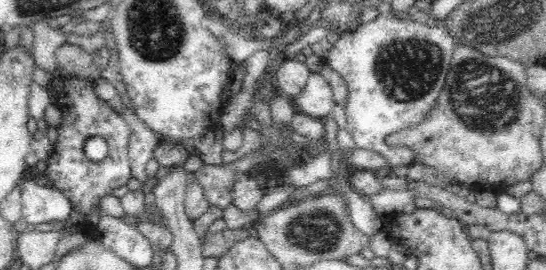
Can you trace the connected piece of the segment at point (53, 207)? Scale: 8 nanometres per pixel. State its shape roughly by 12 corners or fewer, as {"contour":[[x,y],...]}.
{"contour":[[22,180],[29,225],[67,221],[70,199],[53,186]]}

